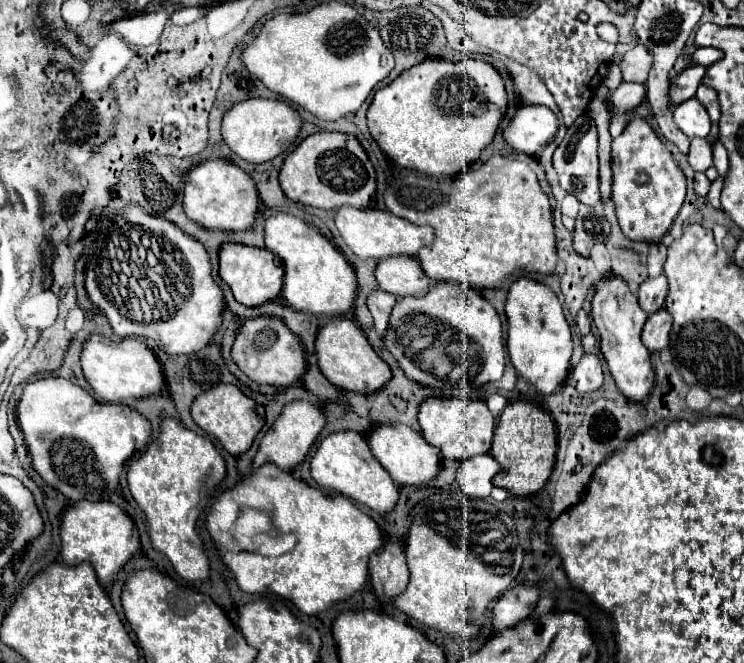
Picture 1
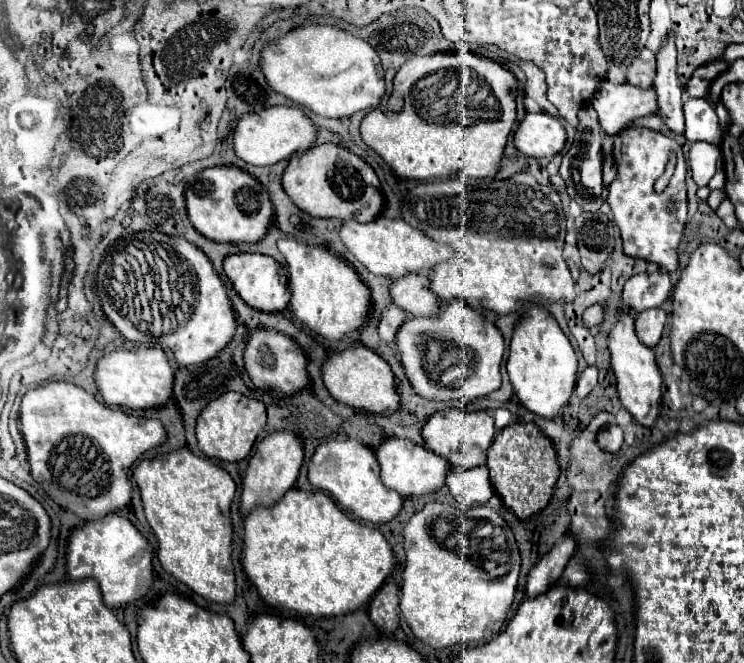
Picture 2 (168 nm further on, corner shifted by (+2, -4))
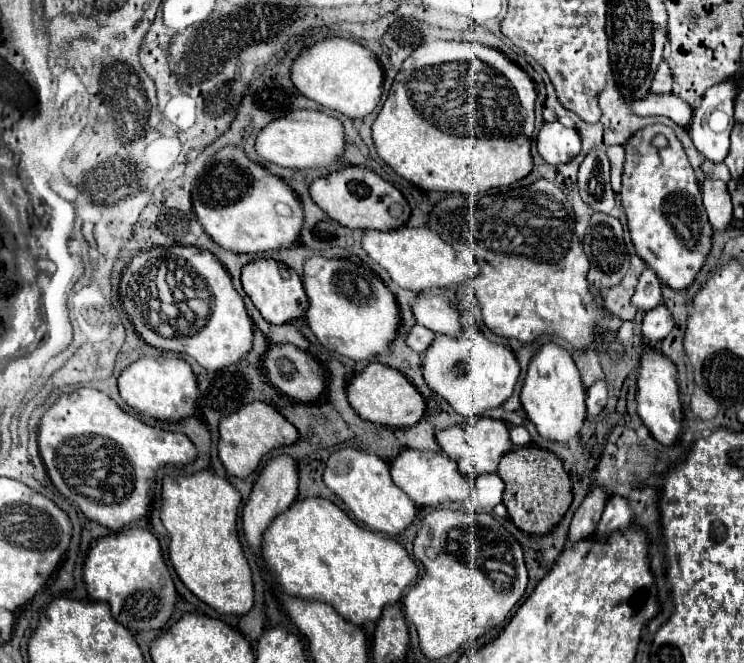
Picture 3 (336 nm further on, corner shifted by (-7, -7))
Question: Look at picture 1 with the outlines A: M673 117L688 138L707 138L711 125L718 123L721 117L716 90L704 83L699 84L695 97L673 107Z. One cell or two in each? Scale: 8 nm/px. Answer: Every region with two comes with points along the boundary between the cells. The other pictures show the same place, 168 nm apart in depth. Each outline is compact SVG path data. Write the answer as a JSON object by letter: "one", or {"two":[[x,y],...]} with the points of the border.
{"A":{"two":[[694,97],[704,105],[709,118],[713,122]]}}

